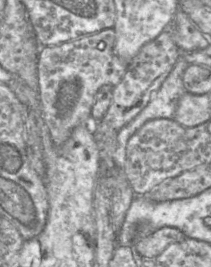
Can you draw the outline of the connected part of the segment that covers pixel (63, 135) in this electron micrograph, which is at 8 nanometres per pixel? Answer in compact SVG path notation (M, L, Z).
M114 28L103 29L55 46L42 46L37 72L38 92L43 119L56 147L62 146L74 128L91 120L95 95L103 85L116 86L128 63L114 54Z

